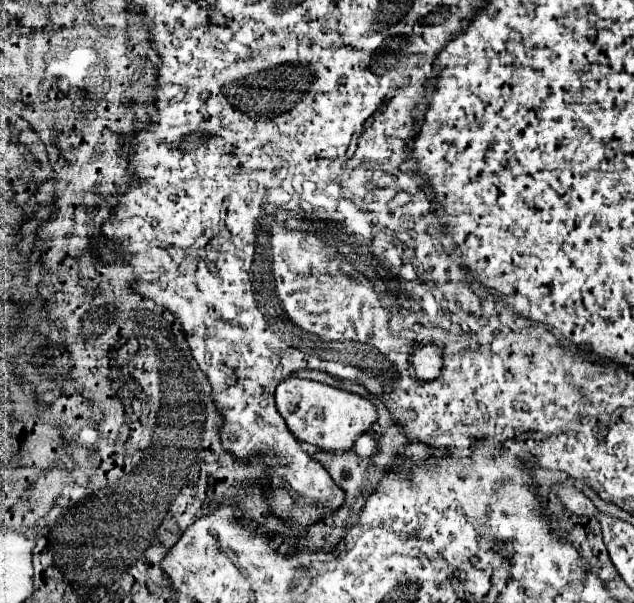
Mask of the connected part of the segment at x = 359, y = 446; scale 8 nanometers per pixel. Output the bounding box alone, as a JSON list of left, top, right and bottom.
[354,433,380,457]

